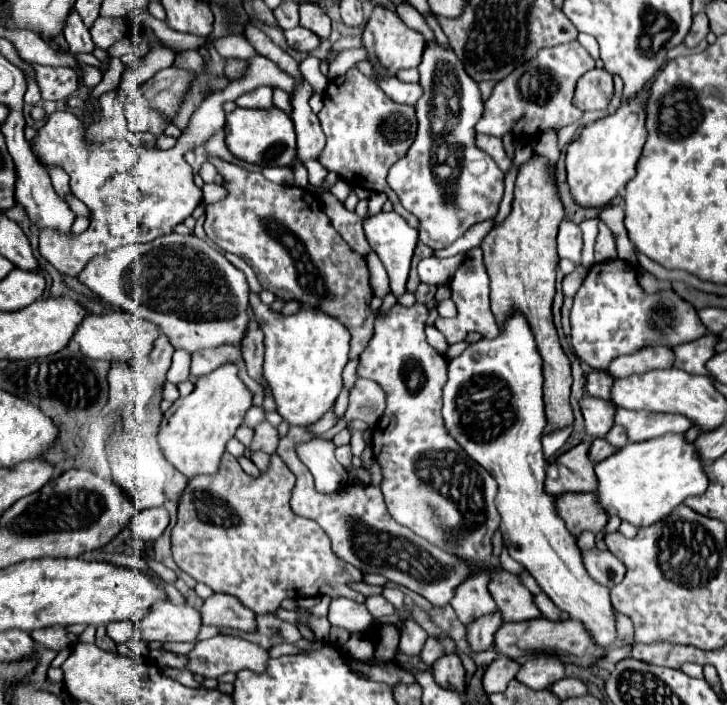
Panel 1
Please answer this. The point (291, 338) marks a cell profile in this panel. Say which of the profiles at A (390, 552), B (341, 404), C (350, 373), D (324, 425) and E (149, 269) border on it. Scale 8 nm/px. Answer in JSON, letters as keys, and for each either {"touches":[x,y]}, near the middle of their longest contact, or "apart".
{"A":{"touches":[298,424]},"B":{"touches":[338,395]},"C":{"touches":[342,372]},"D":{"touches":[320,418]},"E":{"touches":[248,299]}}

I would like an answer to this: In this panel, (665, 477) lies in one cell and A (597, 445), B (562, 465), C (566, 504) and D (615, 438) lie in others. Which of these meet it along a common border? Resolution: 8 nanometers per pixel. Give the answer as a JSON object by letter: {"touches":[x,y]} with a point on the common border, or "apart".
{"A":{"touches":[605,458]},"B":{"touches":[595,477]},"C":{"touches":[599,504]},"D":{"touches":[623,446]}}

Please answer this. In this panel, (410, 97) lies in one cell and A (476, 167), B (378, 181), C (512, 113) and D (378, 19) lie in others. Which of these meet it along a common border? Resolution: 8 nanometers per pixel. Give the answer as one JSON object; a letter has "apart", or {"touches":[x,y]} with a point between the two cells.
{"A":{"touches":[421,93]},"B":{"touches":[390,97]},"C":"apart","D":{"touches":[387,77]}}

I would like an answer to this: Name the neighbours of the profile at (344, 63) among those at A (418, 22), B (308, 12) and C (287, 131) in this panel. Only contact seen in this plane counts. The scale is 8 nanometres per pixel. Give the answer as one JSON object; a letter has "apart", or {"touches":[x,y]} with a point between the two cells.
{"A":"apart","B":"apart","C":"apart"}

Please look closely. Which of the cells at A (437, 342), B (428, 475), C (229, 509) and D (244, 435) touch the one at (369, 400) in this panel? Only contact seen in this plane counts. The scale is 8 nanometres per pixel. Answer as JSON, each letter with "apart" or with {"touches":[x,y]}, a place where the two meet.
{"A":"apart","B":{"touches":[382,390]},"C":"apart","D":"apart"}

